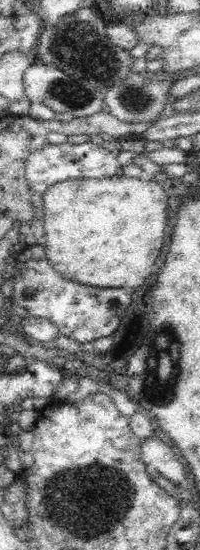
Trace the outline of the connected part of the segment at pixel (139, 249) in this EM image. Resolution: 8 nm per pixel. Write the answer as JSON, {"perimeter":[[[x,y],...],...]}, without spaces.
{"perimeter":[[[123,175],[114,176],[106,179],[80,179],[80,181],[64,181],[64,183],[55,183],[52,189],[44,193],[44,230],[43,244],[46,248],[46,255],[55,270],[60,272],[64,279],[72,280],[84,286],[100,288],[123,288],[140,287],[146,283],[146,279],[152,275],[154,261],[158,259],[162,247],[164,247],[164,233],[166,233],[166,209],[168,209],[168,195],[162,189],[160,183],[153,180],[142,180],[140,178],[126,177]]]}

